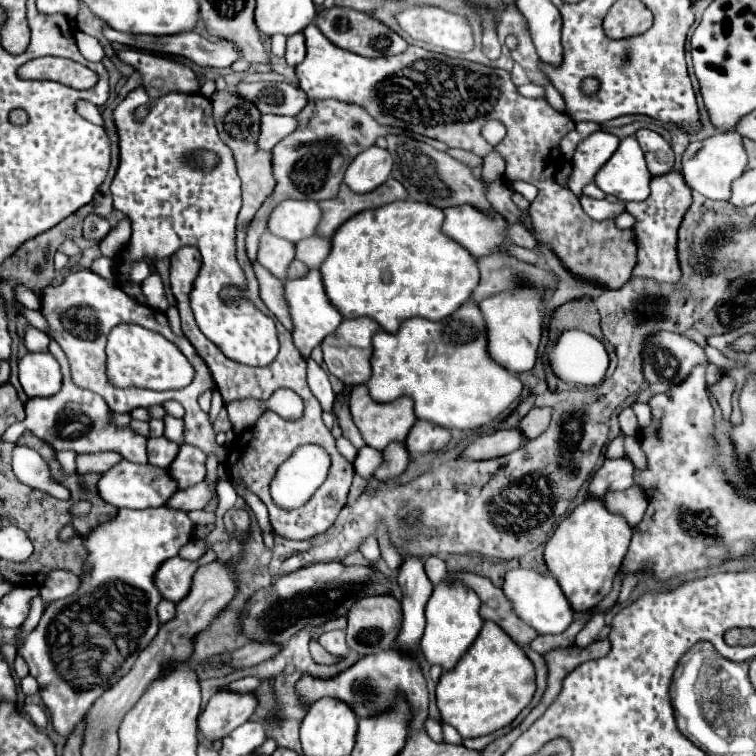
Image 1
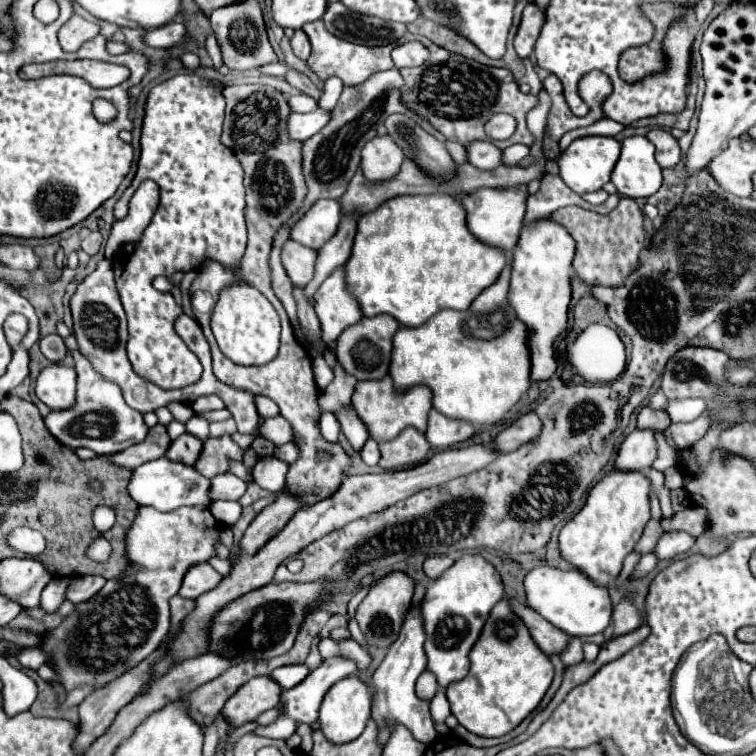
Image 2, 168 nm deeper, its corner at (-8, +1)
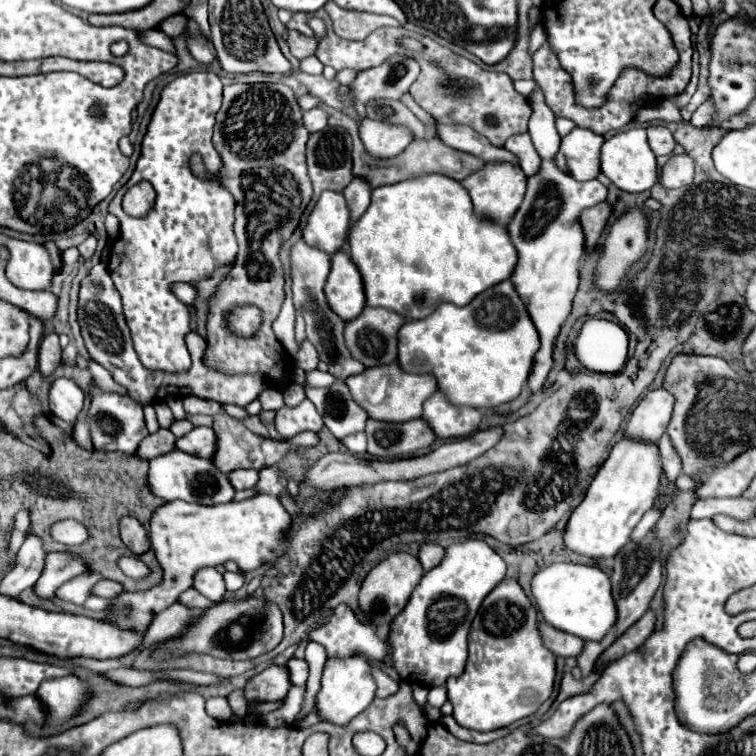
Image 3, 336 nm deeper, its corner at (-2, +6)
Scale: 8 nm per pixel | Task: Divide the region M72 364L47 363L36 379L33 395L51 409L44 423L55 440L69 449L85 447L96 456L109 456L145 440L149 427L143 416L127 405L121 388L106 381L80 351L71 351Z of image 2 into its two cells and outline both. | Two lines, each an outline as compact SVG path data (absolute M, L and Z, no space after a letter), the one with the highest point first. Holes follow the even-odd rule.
M71 351L72 365L76 371L76 400L71 408L51 410L44 423L55 440L69 449L85 447L96 456L109 456L145 440L149 427L143 416L127 405L121 388L106 381L92 368L91 362L80 351Z
M66 362L47 363L41 369L33 395L51 410L71 408L76 400L76 371Z

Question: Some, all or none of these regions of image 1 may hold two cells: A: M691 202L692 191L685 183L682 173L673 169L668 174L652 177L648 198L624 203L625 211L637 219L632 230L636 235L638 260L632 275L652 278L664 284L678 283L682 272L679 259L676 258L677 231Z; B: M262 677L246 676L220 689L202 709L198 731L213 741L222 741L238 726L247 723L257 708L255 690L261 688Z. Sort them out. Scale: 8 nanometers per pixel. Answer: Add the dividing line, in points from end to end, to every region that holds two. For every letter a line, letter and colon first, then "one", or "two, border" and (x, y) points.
A: one
B: two, border (225, 688), (241, 692), (253, 691)

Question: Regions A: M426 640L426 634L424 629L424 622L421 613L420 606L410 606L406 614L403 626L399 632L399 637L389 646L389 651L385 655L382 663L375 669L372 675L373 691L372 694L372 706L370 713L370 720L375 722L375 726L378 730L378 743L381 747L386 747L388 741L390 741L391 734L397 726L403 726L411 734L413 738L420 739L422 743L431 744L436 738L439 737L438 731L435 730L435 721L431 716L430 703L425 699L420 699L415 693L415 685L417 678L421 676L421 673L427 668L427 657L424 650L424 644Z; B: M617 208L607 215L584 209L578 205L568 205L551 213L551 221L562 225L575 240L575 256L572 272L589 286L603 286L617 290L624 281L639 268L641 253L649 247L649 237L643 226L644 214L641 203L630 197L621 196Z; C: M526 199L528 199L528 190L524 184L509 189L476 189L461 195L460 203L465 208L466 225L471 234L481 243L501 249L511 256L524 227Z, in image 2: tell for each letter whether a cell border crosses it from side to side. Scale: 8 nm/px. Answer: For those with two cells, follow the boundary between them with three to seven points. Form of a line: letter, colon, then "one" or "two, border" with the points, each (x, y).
A: one
B: one
C: one

